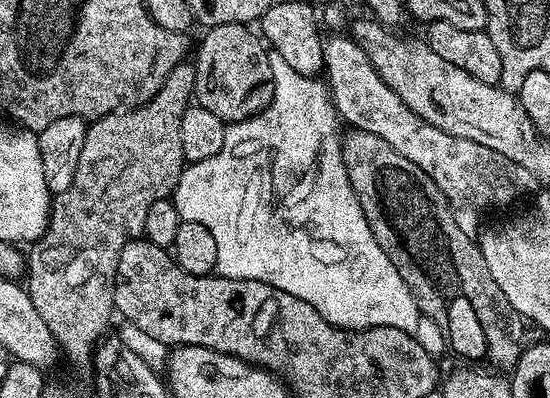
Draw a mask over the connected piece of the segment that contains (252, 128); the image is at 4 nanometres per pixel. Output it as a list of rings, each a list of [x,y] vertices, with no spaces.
[[[271,53],[272,80],[274,81],[274,95],[269,104],[258,114],[227,125],[224,136],[224,148],[216,152],[208,160],[200,160],[183,165],[182,175],[172,191],[172,201],[181,221],[204,224],[208,232],[216,240],[216,274],[220,278],[255,278],[261,282],[270,282],[276,288],[296,296],[300,300],[310,302],[324,320],[328,320],[333,326],[339,326],[341,330],[367,330],[373,326],[387,326],[388,328],[400,328],[401,330],[417,331],[420,311],[408,284],[396,272],[396,264],[388,260],[388,252],[380,248],[376,236],[372,236],[372,228],[360,208],[360,200],[356,200],[356,192],[348,178],[346,171],[346,155],[344,153],[343,135],[338,135],[340,127],[340,115],[334,107],[334,99],[330,97],[330,87],[321,77],[300,76],[288,64],[284,64],[284,56]]]

